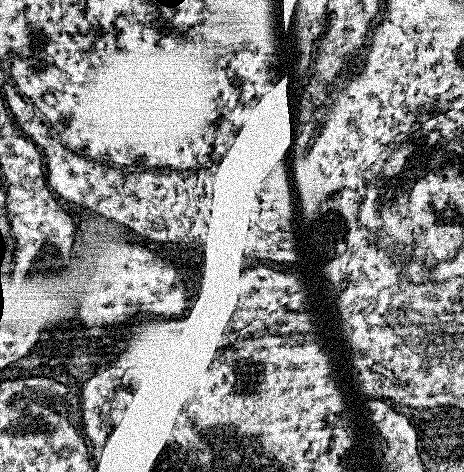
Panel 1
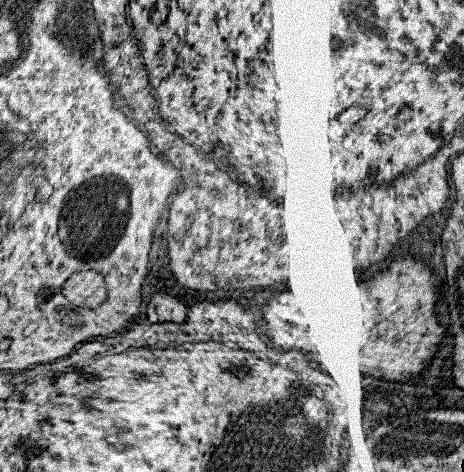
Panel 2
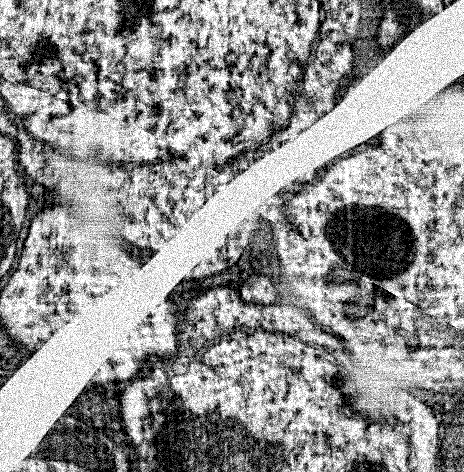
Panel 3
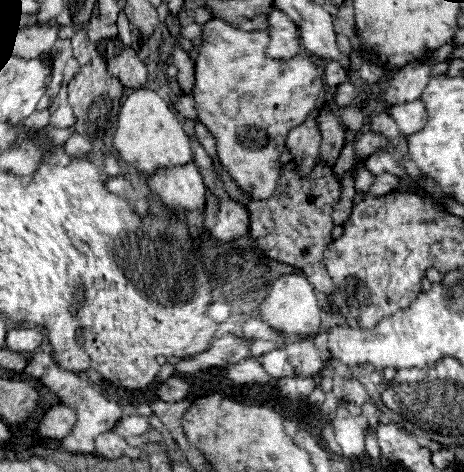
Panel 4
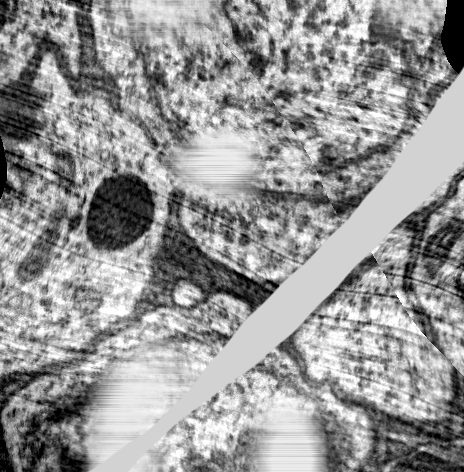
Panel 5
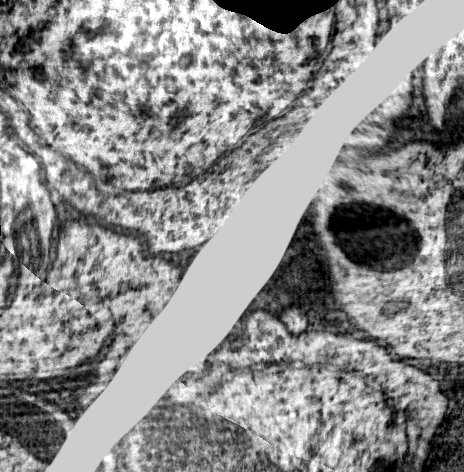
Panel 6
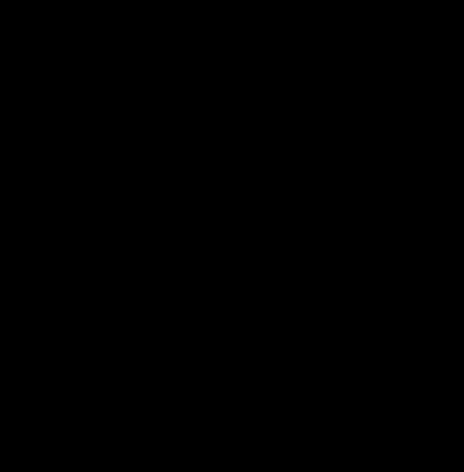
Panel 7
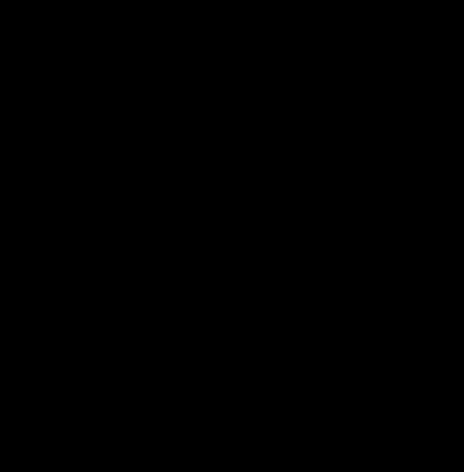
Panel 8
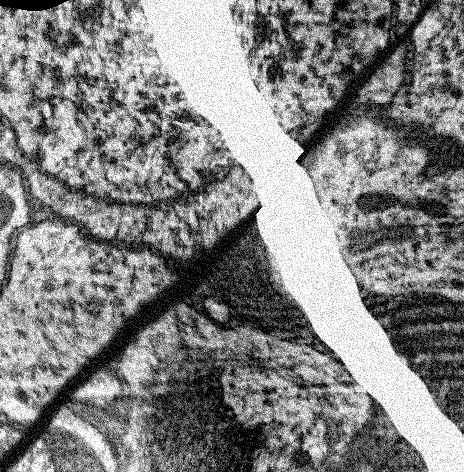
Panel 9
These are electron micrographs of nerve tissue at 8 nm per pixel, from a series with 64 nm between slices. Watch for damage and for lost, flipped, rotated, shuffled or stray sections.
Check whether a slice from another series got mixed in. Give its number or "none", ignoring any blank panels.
4

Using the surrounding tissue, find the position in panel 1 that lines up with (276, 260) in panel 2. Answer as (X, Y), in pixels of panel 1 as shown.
(182, 220)

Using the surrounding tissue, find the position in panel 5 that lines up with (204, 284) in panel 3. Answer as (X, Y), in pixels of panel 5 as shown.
(246, 288)

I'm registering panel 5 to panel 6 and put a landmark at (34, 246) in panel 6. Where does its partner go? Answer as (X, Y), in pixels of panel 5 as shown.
(441, 233)

